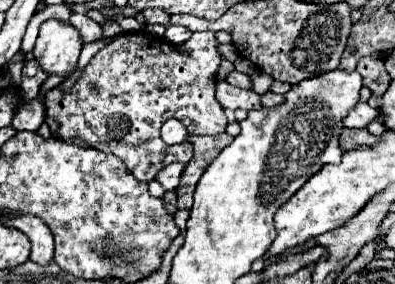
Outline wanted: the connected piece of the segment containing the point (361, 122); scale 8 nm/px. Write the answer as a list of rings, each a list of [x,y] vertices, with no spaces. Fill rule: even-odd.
[[[357,104],[345,118],[343,118],[343,126],[347,128],[365,128],[371,120],[375,120],[377,110],[371,108],[369,104]]]

